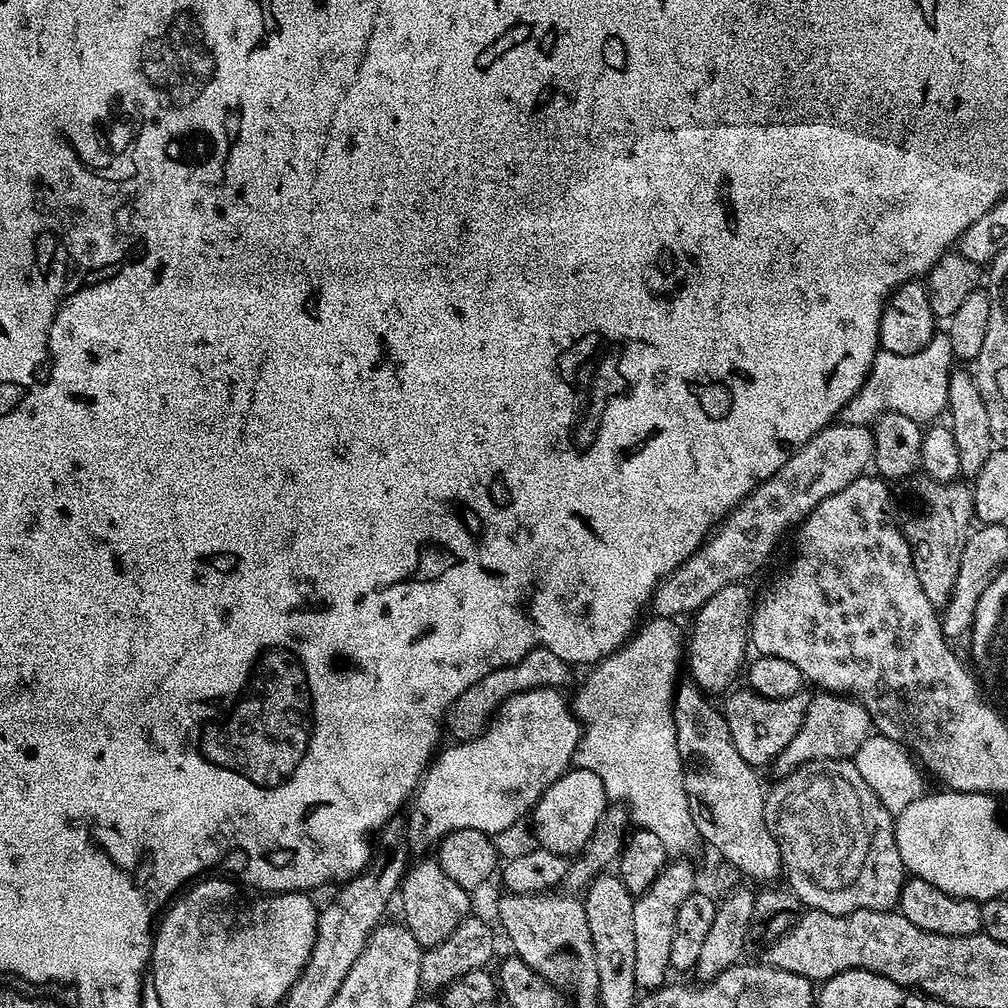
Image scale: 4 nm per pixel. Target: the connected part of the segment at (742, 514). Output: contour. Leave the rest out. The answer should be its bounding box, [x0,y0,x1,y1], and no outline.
[650,422,874,618]

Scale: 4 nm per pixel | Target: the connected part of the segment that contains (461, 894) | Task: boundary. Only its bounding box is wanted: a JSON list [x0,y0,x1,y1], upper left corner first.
[398,858,470,950]

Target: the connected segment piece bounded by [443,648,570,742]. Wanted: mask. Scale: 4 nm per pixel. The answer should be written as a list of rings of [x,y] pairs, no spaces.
[[[536,648],[533,652],[526,653],[516,664],[505,668],[494,670],[486,674],[474,686],[466,690],[453,702],[448,711],[444,713],[443,723],[446,725],[446,732],[452,735],[453,741],[472,740],[485,731],[490,717],[495,713],[504,701],[509,700],[515,692],[525,692],[531,688],[559,688],[565,687],[568,680],[569,665],[564,663],[563,656],[556,656],[545,648]]]

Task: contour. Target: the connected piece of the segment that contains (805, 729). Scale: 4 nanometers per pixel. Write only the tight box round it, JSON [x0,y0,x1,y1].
[774,691,873,774]

